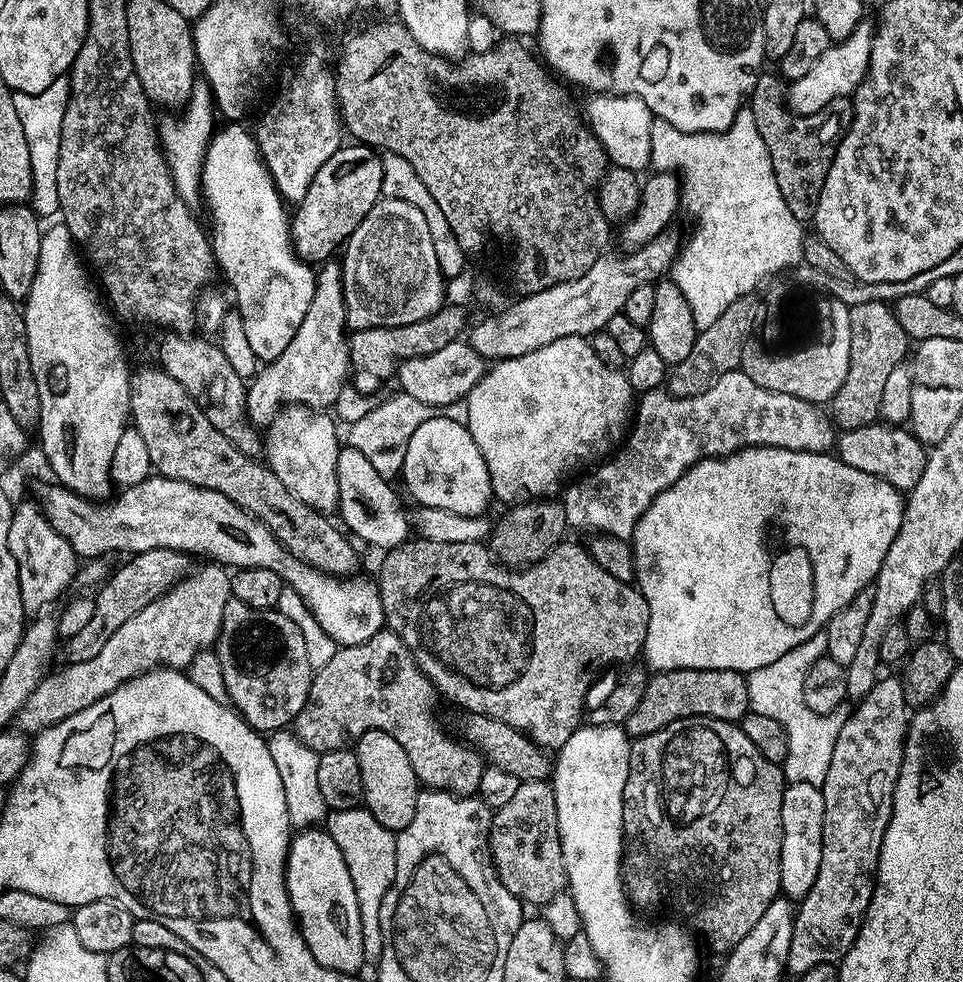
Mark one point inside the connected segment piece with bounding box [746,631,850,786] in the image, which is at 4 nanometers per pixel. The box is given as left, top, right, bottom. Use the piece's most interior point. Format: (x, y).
(777, 690)

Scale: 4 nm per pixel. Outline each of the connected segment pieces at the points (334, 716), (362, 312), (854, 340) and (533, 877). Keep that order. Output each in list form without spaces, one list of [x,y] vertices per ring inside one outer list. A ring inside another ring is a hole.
[[[385,630],[361,644],[337,647],[334,658],[315,669],[306,706],[294,721],[294,733],[310,750],[322,753],[349,747],[366,730],[383,730],[401,743],[425,789],[475,795],[486,761],[472,745],[456,742],[436,724],[432,713],[436,700],[437,690],[422,674],[412,652],[398,634]]]
[[[381,198],[362,218],[360,225],[343,249],[342,271],[344,273],[344,303],[348,305],[348,328],[393,328],[430,318],[445,303],[444,284],[446,277],[440,272],[435,254],[434,238],[430,226],[414,206],[401,200]]]
[[[865,302],[849,307],[847,311],[850,314],[850,326],[846,332],[852,335],[848,340],[848,368],[846,364],[838,394],[830,402],[830,415],[840,430],[875,424],[880,420],[886,381],[894,371],[894,366],[905,363],[904,355],[910,352],[908,335],[902,326],[898,326],[891,303]]]
[[[526,780],[518,786],[518,794],[506,802],[506,806],[495,809],[492,817],[492,829],[488,839],[488,848],[492,852],[492,864],[496,868],[497,877],[510,893],[525,905],[537,904],[543,906],[555,896],[565,891],[568,875],[564,869],[562,846],[558,834],[558,818],[554,790],[548,780]]]

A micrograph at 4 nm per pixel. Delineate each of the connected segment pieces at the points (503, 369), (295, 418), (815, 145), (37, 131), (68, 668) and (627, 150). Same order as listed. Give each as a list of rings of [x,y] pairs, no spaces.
[[[583,336],[558,338],[558,342],[530,350],[530,354],[497,361],[470,389],[466,400],[468,429],[474,442],[478,442],[478,450],[482,450],[484,459],[500,458],[502,462],[503,468],[489,467],[488,473],[492,495],[504,506],[529,498],[555,497],[579,468],[591,469],[617,451],[634,416],[634,391],[627,375],[621,369],[606,366],[594,354],[591,339]]]
[[[289,404],[273,418],[267,426],[266,463],[294,498],[306,502],[325,514],[338,508],[338,454],[342,447],[342,436],[336,433],[336,424],[324,410],[305,408],[302,404]]]
[[[769,70],[761,71],[758,82],[750,89],[750,108],[752,104],[752,124],[756,127],[755,135],[766,146],[770,154],[770,162],[774,170],[774,178],[778,178],[778,190],[782,190],[782,198],[786,198],[786,206],[790,206],[790,214],[801,222],[811,221],[816,215],[818,198],[822,194],[822,186],[826,182],[826,174],[832,165],[840,138],[848,131],[852,121],[852,102],[847,96],[834,98],[834,102],[826,102],[818,114],[800,116],[788,107],[785,81],[780,81]]]
[[[61,78],[50,82],[46,90],[38,94],[15,93],[12,97],[14,110],[18,110],[18,118],[22,122],[22,130],[26,130],[26,146],[30,146],[30,170],[32,171],[32,194],[30,207],[37,217],[55,217],[60,210],[58,202],[58,150],[62,138],[62,118],[66,114],[70,84]]]
[[[216,562],[205,564],[208,565],[202,570],[193,571],[179,584],[172,585],[166,595],[138,610],[134,618],[126,618],[94,658],[87,662],[65,663],[57,672],[49,671],[18,710],[15,727],[25,734],[40,732],[70,718],[70,714],[86,710],[86,706],[98,702],[142,672],[161,666],[187,669],[198,653],[213,647],[220,637],[224,615],[231,601],[232,580],[223,565]]]
[[[613,92],[593,95],[584,109],[584,118],[590,130],[599,138],[609,159],[616,168],[629,169],[637,174],[651,165],[652,111],[636,96]]]

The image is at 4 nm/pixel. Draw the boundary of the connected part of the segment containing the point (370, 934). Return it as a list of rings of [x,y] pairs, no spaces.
[[[367,808],[329,811],[326,817],[326,831],[338,842],[342,858],[346,858],[346,870],[354,882],[354,894],[358,894],[358,914],[362,922],[362,946],[368,962],[379,961],[383,952],[382,926],[379,925],[382,898],[390,890],[396,873],[396,833],[386,830]]]

